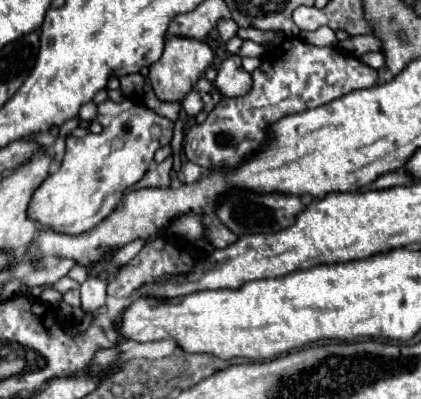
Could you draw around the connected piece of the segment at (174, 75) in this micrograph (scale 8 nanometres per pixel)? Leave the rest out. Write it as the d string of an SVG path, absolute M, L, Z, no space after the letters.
M170 38L170 40L166 40L160 60L156 60L150 66L150 74L148 74L156 98L162 102L182 102L182 98L204 76L212 58L214 58L214 52L210 56L210 46L206 42L192 40L192 38Z

